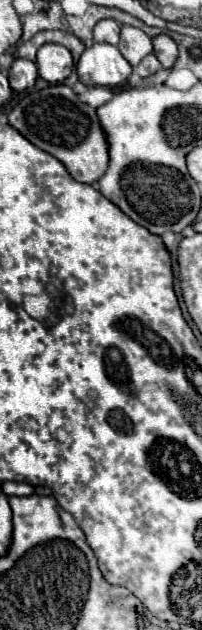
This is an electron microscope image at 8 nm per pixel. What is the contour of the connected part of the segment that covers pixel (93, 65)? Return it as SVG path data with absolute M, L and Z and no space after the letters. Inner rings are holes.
M94 43L82 53L76 71L78 71L78 79L86 87L94 87L94 85L118 87L128 79L132 67L122 57L118 47L108 43Z

